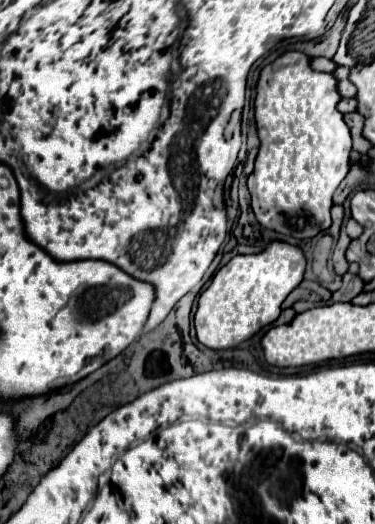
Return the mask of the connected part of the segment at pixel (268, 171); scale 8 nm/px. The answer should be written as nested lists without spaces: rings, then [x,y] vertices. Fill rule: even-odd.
[[[285,52],[261,70],[255,98],[255,122],[261,148],[255,158],[255,168],[247,180],[251,210],[261,226],[293,238],[313,238],[331,226],[331,198],[351,166],[351,134],[343,122],[343,114],[337,110],[339,100],[341,96],[333,74],[315,72],[309,66],[309,56],[303,52]]]

